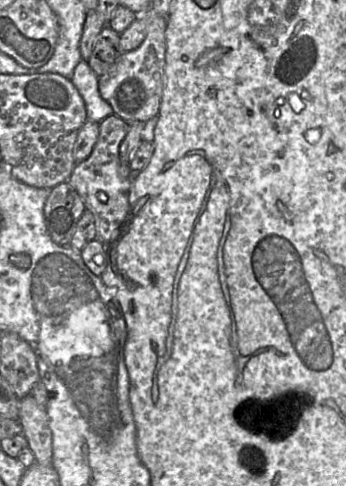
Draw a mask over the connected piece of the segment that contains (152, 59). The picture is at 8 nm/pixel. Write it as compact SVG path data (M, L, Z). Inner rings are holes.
M152 7L136 14L143 21L146 34L143 42L134 50L124 52L109 71L98 77L101 97L107 101L115 115L127 123L146 122L158 114L166 70L166 27L167 16L158 14Z

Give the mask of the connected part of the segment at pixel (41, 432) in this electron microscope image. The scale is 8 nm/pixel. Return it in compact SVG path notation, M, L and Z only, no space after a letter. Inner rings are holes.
M30 394L20 399L19 421L26 445L32 450L35 462L52 466L52 430L46 409L40 407Z

